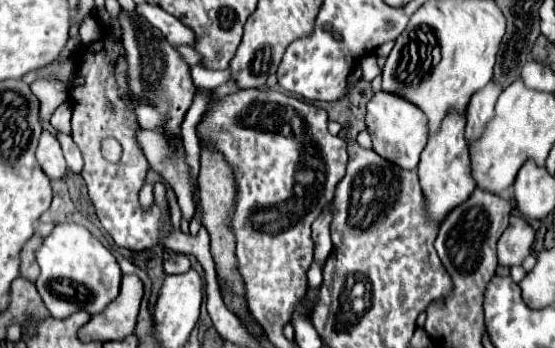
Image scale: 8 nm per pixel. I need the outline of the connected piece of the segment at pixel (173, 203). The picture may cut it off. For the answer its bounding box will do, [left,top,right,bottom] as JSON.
[166,185,182,229]

